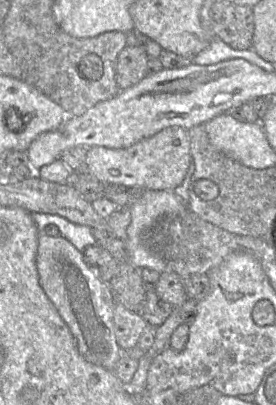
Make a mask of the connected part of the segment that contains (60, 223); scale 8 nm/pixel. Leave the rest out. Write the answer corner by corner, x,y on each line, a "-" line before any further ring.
35,212
32,213
32,217
39,230
39,234
43,234
45,225
54,224
58,227
60,235
81,252
87,246
96,244
92,229
88,226
71,222
58,214

